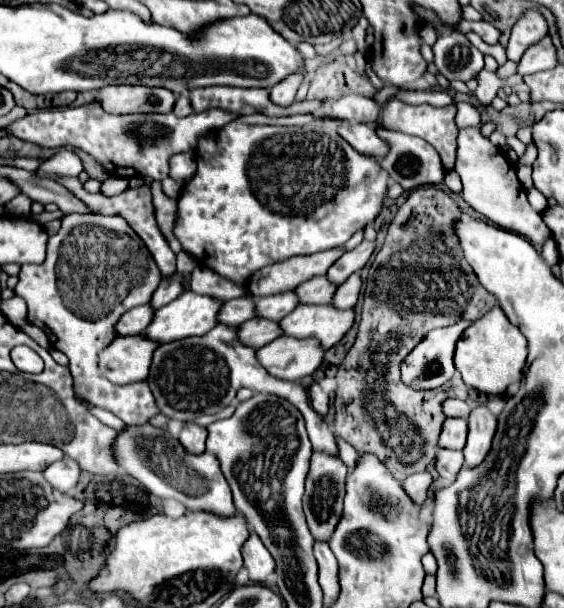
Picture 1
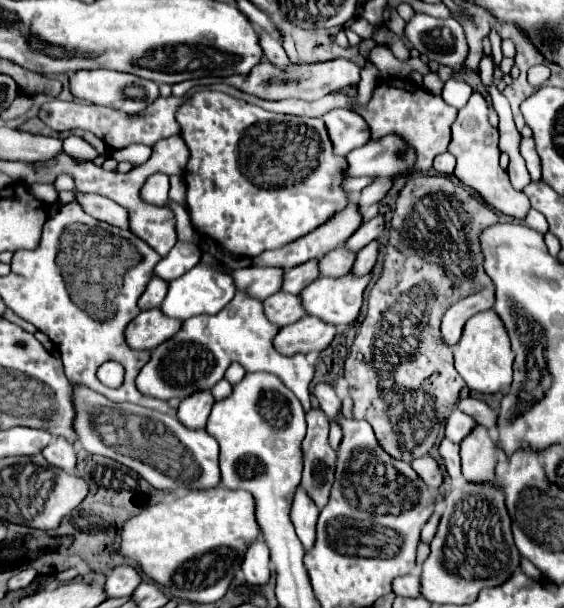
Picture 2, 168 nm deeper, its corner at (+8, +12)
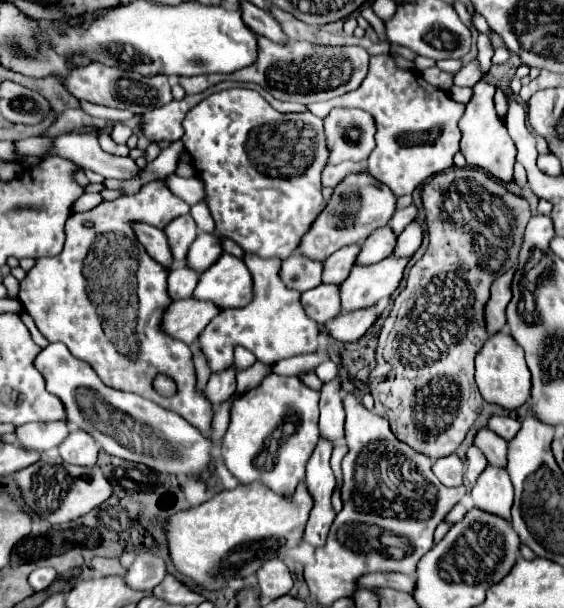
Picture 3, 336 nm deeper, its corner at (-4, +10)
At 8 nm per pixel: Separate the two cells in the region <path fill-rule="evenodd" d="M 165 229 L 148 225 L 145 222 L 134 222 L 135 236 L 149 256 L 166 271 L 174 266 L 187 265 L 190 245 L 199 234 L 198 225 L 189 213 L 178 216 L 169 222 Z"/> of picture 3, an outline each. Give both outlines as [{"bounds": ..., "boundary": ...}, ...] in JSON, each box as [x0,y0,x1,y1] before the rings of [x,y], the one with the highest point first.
[{"bounds":[163,213,199,266],"boundary":[[[189,213],[178,216],[163,229],[170,245],[174,266],[187,265],[187,255],[190,245],[199,234],[198,225]]]},{"bounds":[133,221,174,271],"boundary":[[[143,221],[134,222],[133,229],[137,240],[144,245],[149,256],[161,264],[161,267],[165,268],[166,271],[171,271],[174,267],[174,257],[163,229],[159,229],[158,226],[149,226]]]}]

